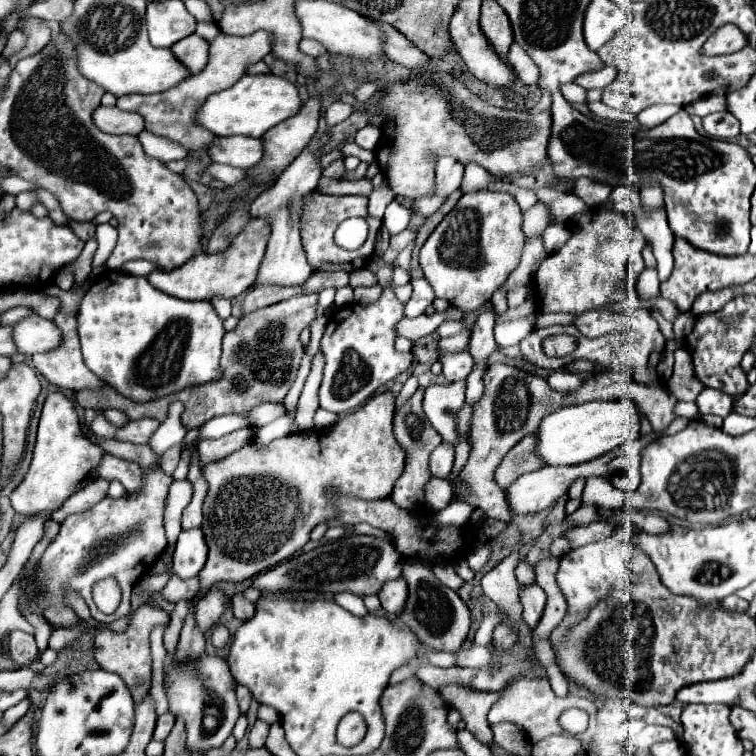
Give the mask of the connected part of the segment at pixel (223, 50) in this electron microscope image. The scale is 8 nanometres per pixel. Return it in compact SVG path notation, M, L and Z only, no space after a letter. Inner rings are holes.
M255 32L247 38L235 38L235 36L227 36L227 34L219 34L215 38L215 42L211 42L211 52L209 52L209 64L203 68L203 72L189 76L187 80L179 82L177 86L173 86L167 92L159 92L159 94L131 94L131 96L121 96L117 100L117 108L121 110L129 110L129 112L139 112L145 118L145 130L163 138L169 138L177 144L181 144L189 156L195 156L199 160L199 152L207 152L213 142L215 142L215 134L211 134L209 130L203 130L201 126L195 126L193 116L195 110L199 108L199 102L203 102L209 94L215 94L219 90L225 90L227 86L233 86L233 82L237 82L243 74L245 68L253 62L259 62L265 54L269 54L271 50L271 34L267 32Z

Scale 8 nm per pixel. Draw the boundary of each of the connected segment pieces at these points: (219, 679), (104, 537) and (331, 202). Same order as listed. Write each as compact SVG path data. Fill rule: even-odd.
M167 654L165 660L165 690L169 698L169 708L175 714L181 714L187 724L187 742L185 742L185 752L197 752L203 754L209 748L219 748L225 738L231 734L235 720L239 718L239 706L235 700L235 680L231 678L229 666L225 660L217 656L203 656L199 662L187 662L187 666L175 664L173 656ZM207 708L217 710L217 726L211 730L205 730L203 718L207 714Z
M143 470L143 478L147 478L147 490L143 494L129 494L127 498L113 500L103 498L99 504L89 508L87 512L73 514L61 522L61 530L57 538L49 544L45 554L39 560L33 582L29 582L29 592L49 592L53 606L47 610L47 618L53 626L71 626L75 618L73 610L63 608L63 590L77 590L91 608L91 616L97 622L111 624L119 618L125 618L131 612L131 590L133 584L145 574L153 562L163 554L167 546L165 530L163 530L163 508L169 484L173 482L163 470ZM115 578L121 588L121 604L113 614L103 614L93 602L91 590L99 580Z
M309 194L307 200L303 200L303 214L301 214L301 240L303 240L303 248L307 252L307 260L313 266L313 270L345 270L351 272L353 268L361 268L373 254L373 244L375 244L375 234L381 226L381 220L375 220L367 214L367 198L365 196L329 196L329 194ZM345 218L365 218L369 224L369 236L365 240L365 244L359 250L343 250L341 246L335 244L333 234L337 230L337 226L345 220Z

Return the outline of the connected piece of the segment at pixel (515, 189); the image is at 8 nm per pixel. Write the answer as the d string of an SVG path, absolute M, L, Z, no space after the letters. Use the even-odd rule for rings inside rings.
M497 182L495 184L490 184L489 190L505 190L507 192L510 192L513 196L515 196L515 199L517 200L517 203L519 204L522 212L527 211L538 201L533 190L523 189L509 182Z

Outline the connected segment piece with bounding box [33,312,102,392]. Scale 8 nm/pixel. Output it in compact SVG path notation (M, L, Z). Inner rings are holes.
M57 312L53 322L61 330L63 340L57 348L35 354L33 356L35 368L45 376L47 382L51 382L57 388L65 388L73 392L99 388L102 381L83 364L75 316Z

